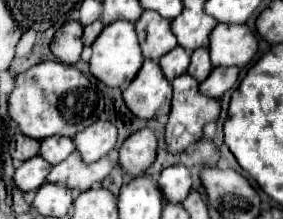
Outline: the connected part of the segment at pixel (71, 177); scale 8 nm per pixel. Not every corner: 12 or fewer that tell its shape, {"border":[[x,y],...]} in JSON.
{"border":[[72,152],[54,166],[46,182],[86,192],[112,170],[108,156],[84,164]]}

